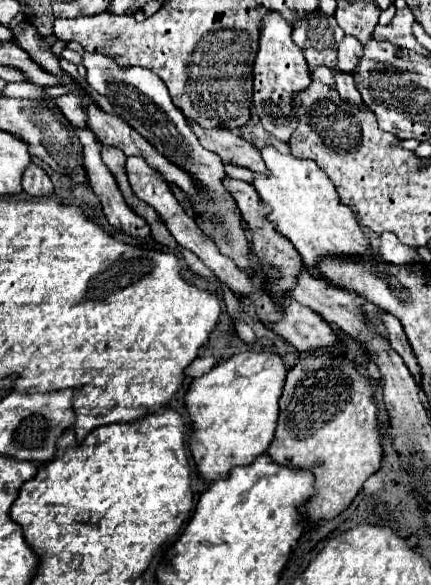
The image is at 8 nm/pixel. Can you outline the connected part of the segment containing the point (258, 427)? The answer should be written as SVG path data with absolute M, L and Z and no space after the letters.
M247 351L239 353L217 367L213 367L209 373L203 377L195 379L189 385L189 391L183 399L187 413L193 423L191 439L189 439L189 449L193 455L193 461L197 465L197 473L201 475L203 481L211 483L217 479L229 477L229 471L237 465L251 465L251 461L259 455L263 455L275 435L275 425L277 425L277 415L279 415L279 397L281 389L285 385L285 365L279 355L267 353L267 351Z

